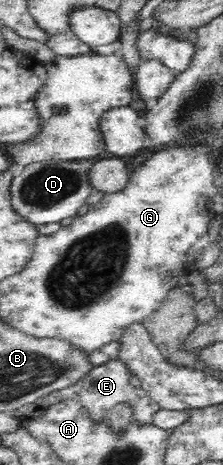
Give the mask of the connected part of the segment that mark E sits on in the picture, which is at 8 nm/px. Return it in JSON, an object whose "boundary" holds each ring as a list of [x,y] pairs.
{"boundary":[[[111,360],[106,364],[94,367],[87,376],[80,378],[76,384],[45,394],[39,397],[38,400],[35,400],[35,402],[21,406],[21,408],[17,410],[17,415],[24,420],[41,420],[43,414],[52,407],[67,400],[75,400],[79,402],[83,408],[87,409],[93,426],[97,426],[97,424],[101,424],[101,422],[106,422],[110,418],[112,410],[118,405],[127,404],[131,406],[135,424],[139,426],[153,426],[153,416],[161,410],[161,406],[157,401],[148,397],[141,387],[135,388],[135,386],[129,383],[130,374],[129,369],[125,367],[125,364],[123,364],[121,360]]]}

